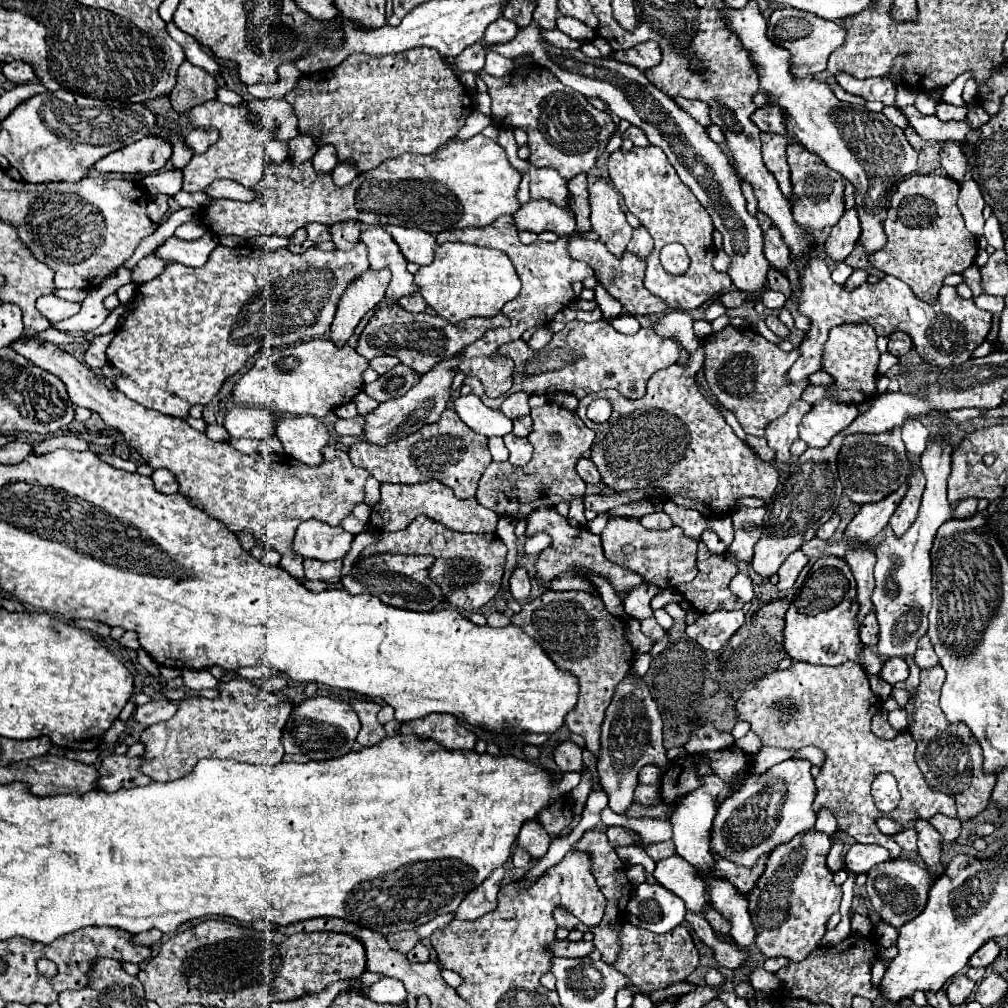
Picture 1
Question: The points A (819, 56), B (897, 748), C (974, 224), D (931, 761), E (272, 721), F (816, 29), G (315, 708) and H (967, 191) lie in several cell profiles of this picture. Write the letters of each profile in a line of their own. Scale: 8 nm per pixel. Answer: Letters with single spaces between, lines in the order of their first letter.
A F
B
C H
D
E
G

